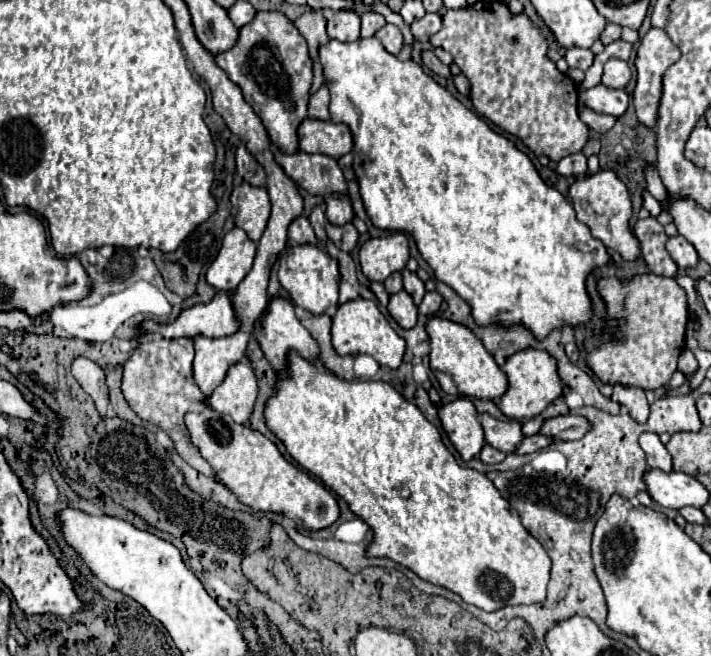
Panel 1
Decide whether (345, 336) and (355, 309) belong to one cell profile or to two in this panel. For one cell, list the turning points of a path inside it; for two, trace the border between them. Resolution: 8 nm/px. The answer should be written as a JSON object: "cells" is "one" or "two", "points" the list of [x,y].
{"cells":"one","points":[[353,323]]}

